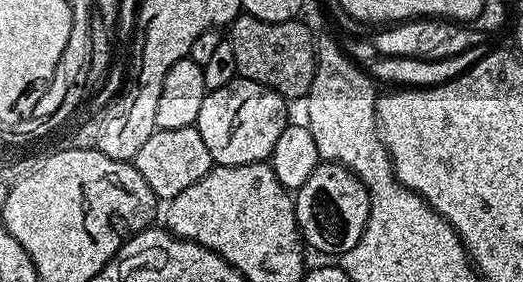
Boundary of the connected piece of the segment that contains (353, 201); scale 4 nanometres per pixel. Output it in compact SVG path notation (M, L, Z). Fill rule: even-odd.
M322 161L317 165L307 182L295 192L295 205L302 239L321 254L340 256L355 248L369 219L367 188L340 162Z

